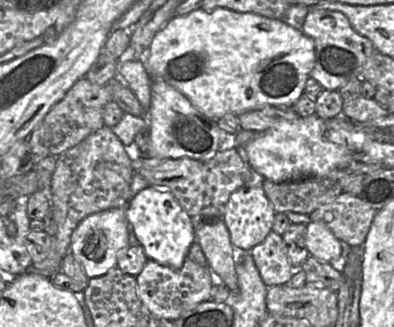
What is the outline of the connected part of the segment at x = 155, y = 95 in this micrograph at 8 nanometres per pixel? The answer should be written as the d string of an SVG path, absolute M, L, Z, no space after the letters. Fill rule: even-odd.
M152 79L151 104L146 112L150 130L150 143L144 155L150 158L181 158L196 160L212 158L230 134L196 108L184 94L162 79Z

